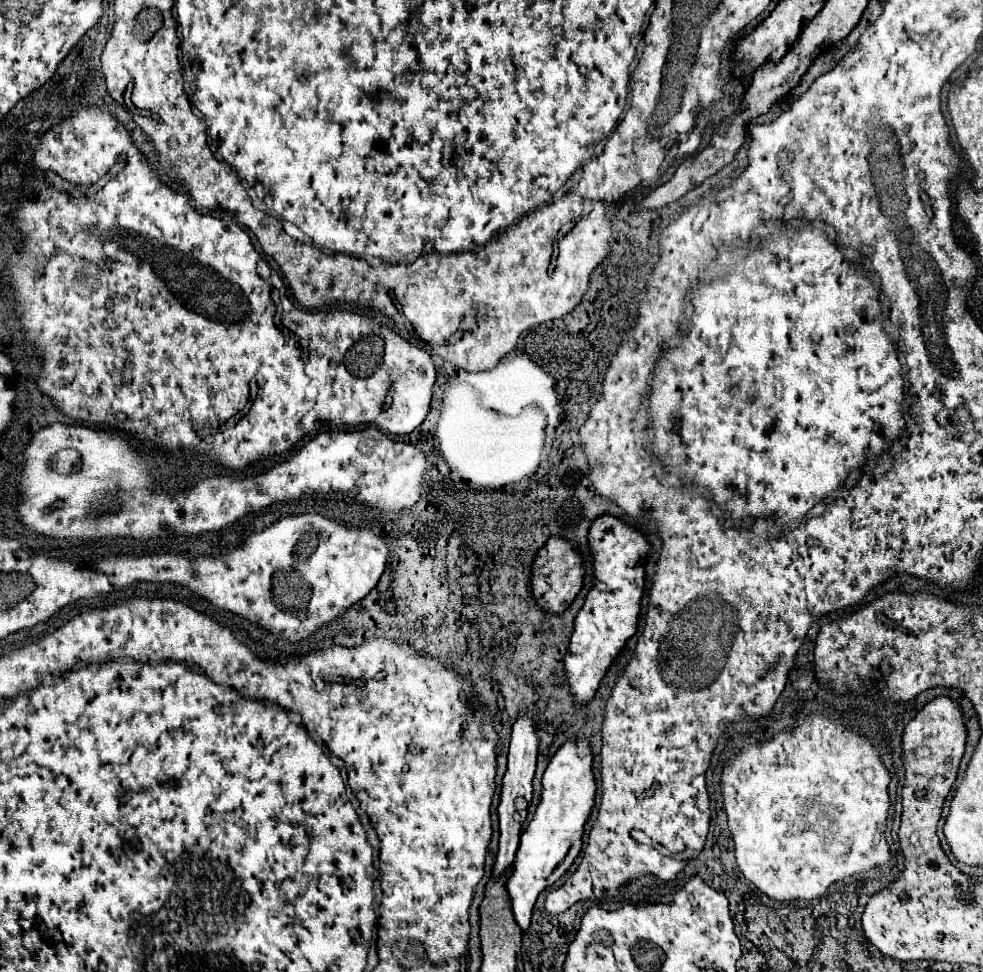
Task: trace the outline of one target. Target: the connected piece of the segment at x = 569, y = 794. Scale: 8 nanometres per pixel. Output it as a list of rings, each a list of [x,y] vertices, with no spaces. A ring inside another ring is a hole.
[[[583,736],[569,738],[551,758],[543,774],[541,802],[527,830],[521,832],[513,874],[507,880],[507,892],[511,896],[513,914],[523,930],[529,928],[537,896],[547,886],[553,886],[579,856],[583,846],[583,826],[595,804],[595,794],[597,794],[597,782],[593,776],[591,744]]]

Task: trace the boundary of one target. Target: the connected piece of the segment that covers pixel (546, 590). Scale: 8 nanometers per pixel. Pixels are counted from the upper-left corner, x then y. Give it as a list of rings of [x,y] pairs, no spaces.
[[[551,536],[547,544],[537,552],[535,562],[533,562],[533,596],[537,604],[547,610],[547,612],[563,612],[579,594],[583,588],[583,578],[585,578],[585,566],[583,566],[583,554],[565,538]]]

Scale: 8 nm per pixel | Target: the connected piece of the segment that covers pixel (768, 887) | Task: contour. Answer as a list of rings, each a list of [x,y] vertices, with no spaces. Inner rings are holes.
[[[813,712],[809,716],[800,716],[793,724],[789,724],[785,730],[775,732],[773,736],[765,738],[759,744],[749,744],[741,750],[737,750],[733,754],[733,758],[729,758],[723,766],[723,774],[721,774],[721,788],[723,788],[723,808],[727,812],[727,822],[729,822],[729,830],[731,830],[731,838],[735,842],[735,858],[737,858],[737,866],[741,870],[741,874],[765,896],[769,896],[771,900],[777,902],[791,902],[795,904],[797,900],[813,900],[819,898],[827,892],[827,888],[835,882],[841,882],[849,876],[861,876],[863,872],[875,870],[885,866],[891,860],[891,852],[887,846],[887,840],[883,836],[886,829],[887,815],[889,812],[889,796],[887,796],[887,786],[891,782],[891,774],[885,768],[883,760],[881,760],[881,750],[873,744],[871,738],[867,738],[859,726],[849,726],[837,720],[829,720],[829,716]]]

